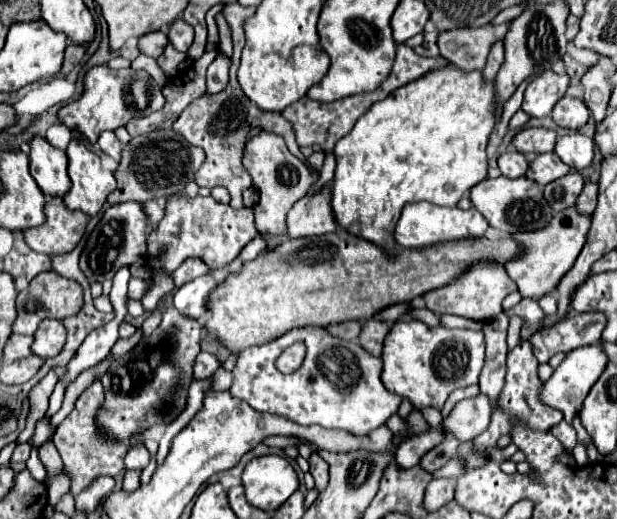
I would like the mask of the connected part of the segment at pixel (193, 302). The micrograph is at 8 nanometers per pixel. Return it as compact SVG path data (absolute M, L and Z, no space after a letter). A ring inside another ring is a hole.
M211 273L185 283L175 295L175 307L179 309L179 313L183 313L187 317L193 317L193 319L207 317L209 315L209 309L207 309L209 293L219 283L221 283L221 279L211 275Z

